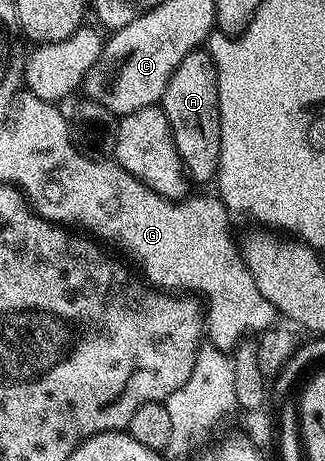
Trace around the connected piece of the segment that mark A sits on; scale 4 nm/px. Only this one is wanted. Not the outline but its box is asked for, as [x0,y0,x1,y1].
[160,48,220,185]

